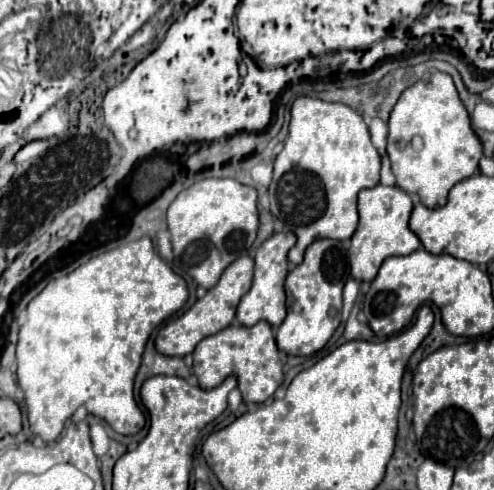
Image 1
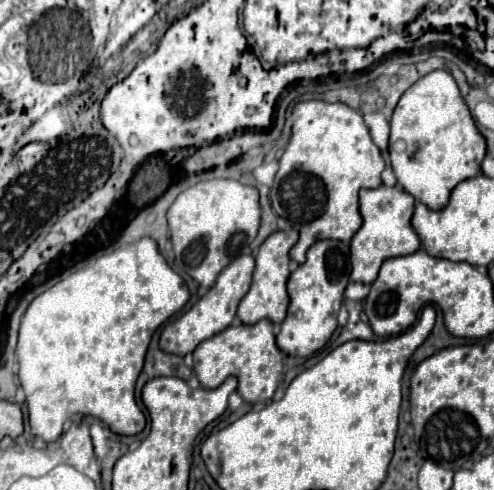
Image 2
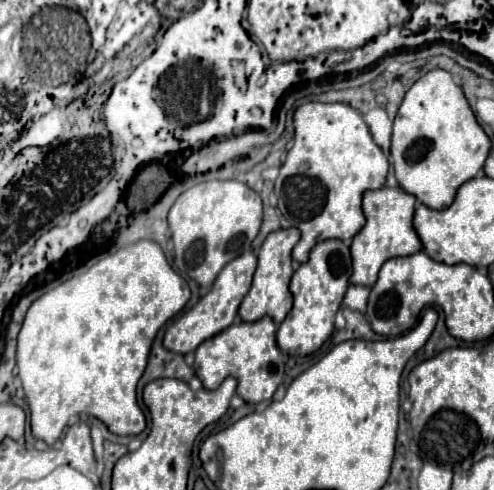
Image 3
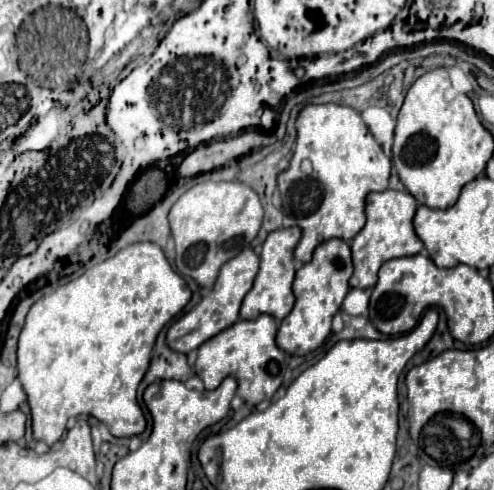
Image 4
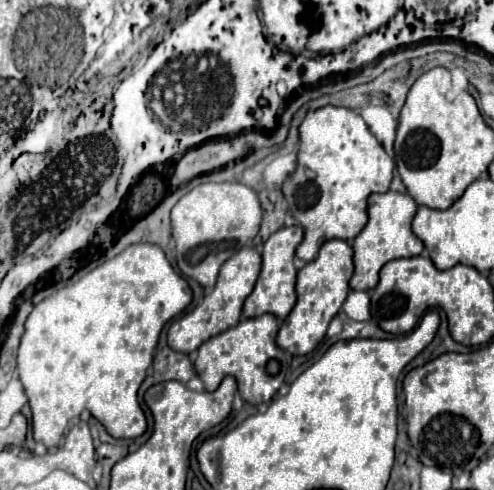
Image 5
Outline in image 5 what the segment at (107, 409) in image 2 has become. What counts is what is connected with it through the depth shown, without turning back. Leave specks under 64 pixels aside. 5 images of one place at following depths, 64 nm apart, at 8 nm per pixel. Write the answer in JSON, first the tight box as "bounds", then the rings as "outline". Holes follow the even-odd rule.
{"bounds":[18,244,192,446],"outline":[[[132,244],[106,260],[78,282],[60,288],[34,306],[26,320],[18,350],[18,374],[32,408],[34,440],[58,446],[68,422],[88,410],[114,438],[138,438],[146,430],[146,416],[138,404],[138,388],[152,364],[162,328],[192,302],[192,290],[174,272],[164,252],[154,244]]]}

